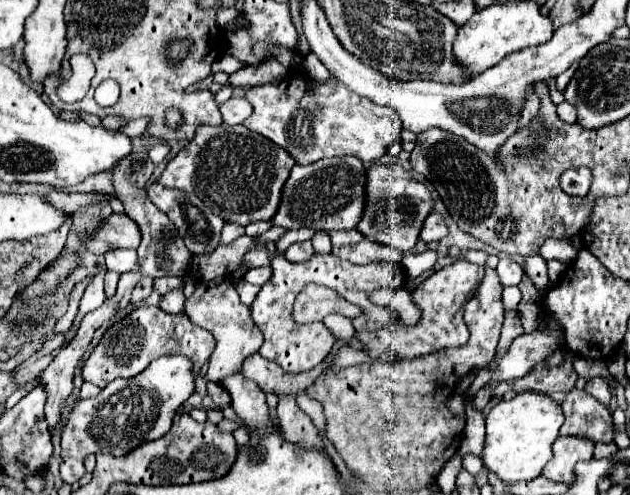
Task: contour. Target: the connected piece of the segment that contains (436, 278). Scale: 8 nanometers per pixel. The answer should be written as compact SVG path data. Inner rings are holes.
M459 259L453 265L447 265L435 271L415 293L415 303L421 307L421 321L409 329L381 329L375 333L361 333L357 335L369 349L369 357L377 359L385 353L395 353L401 359L413 359L419 355L429 355L441 349L461 347L469 339L469 329L463 321L465 303L471 299L473 289L481 285L483 269L467 259Z

